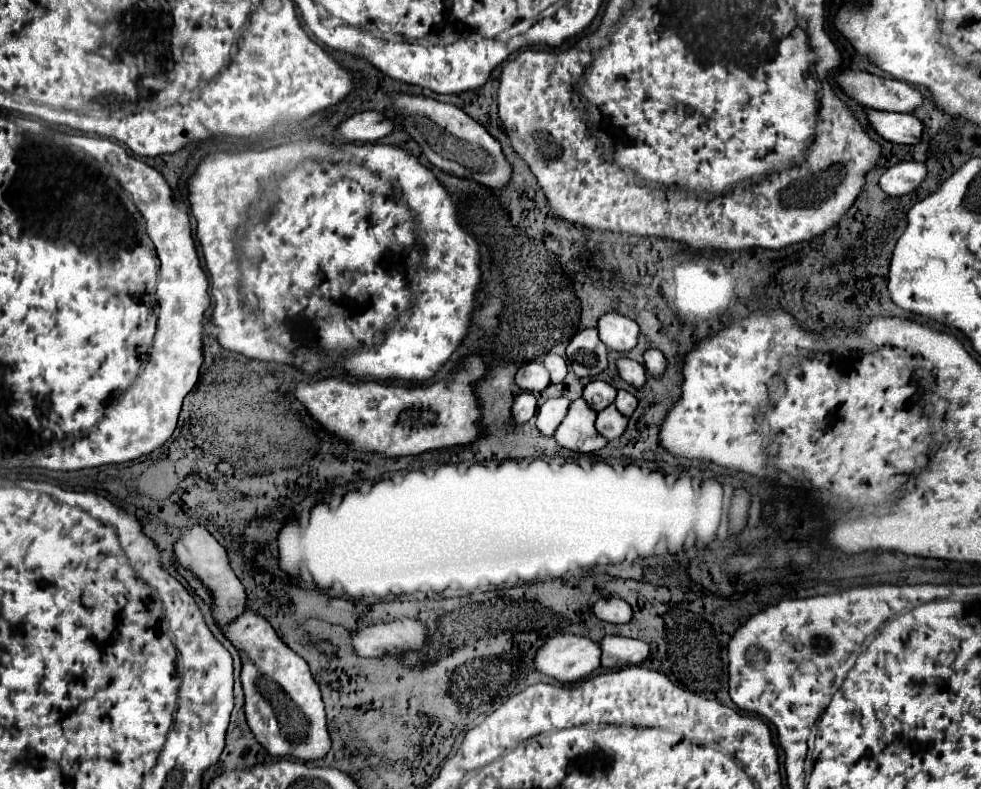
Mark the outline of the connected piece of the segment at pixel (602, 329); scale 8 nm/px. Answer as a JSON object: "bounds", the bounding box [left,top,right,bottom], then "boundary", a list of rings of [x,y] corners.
{"bounds":[597,312,639,352],"boundary":[[[607,312],[599,318],[597,324],[599,338],[609,350],[617,352],[627,352],[635,348],[637,338],[639,338],[639,326],[635,320],[619,314],[619,312]]]}

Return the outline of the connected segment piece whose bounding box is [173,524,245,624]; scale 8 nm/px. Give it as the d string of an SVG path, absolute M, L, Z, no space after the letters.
M191 524L183 530L181 538L173 544L175 556L177 560L193 570L201 582L205 582L205 586L209 588L211 596L213 596L213 616L219 624L229 622L231 618L237 618L237 614L241 614L245 610L245 588L239 582L239 578L233 574L233 570L229 568L229 560L227 560L227 552L225 548L209 534L209 530L201 524Z

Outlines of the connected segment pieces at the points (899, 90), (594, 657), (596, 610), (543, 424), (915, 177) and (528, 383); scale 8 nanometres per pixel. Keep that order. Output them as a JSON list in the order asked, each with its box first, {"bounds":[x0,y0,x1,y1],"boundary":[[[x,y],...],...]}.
[{"bounds":[835,70,925,114],"boundary":[[[845,70],[835,76],[835,80],[847,96],[873,110],[911,114],[925,100],[915,86],[895,78],[881,78],[869,72]]]},{"bounds":[535,636,601,682],"boundary":[[[585,636],[549,638],[537,652],[535,668],[559,682],[577,682],[601,666],[601,646]]]},{"bounds":[593,598,631,624],"boundary":[[[601,598],[593,606],[593,614],[609,624],[625,624],[631,620],[631,606],[621,598]]]},{"bounds":[537,398,569,436],"boundary":[[[553,398],[547,400],[543,406],[539,406],[537,410],[537,428],[545,434],[545,436],[553,436],[555,430],[559,428],[559,424],[563,422],[567,410],[569,410],[569,400],[567,398]]]},{"bounds":[879,162,927,196],"boundary":[[[899,162],[893,168],[885,170],[879,180],[879,186],[889,196],[905,196],[919,188],[927,176],[927,166],[919,162]]]},{"bounds":[515,362,549,394],"boundary":[[[525,362],[519,368],[519,372],[515,376],[515,382],[523,390],[539,394],[541,390],[545,390],[549,386],[549,372],[539,362]]]}]

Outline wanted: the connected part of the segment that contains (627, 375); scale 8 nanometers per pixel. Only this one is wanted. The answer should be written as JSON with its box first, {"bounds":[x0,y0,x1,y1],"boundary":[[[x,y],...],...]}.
{"bounds":[617,356,645,388],"boundary":[[[621,356],[621,358],[617,360],[617,370],[619,370],[619,376],[621,376],[627,384],[633,384],[635,388],[643,386],[643,382],[645,382],[645,368],[643,368],[643,364],[639,364],[639,362],[631,360],[631,358]]]}

